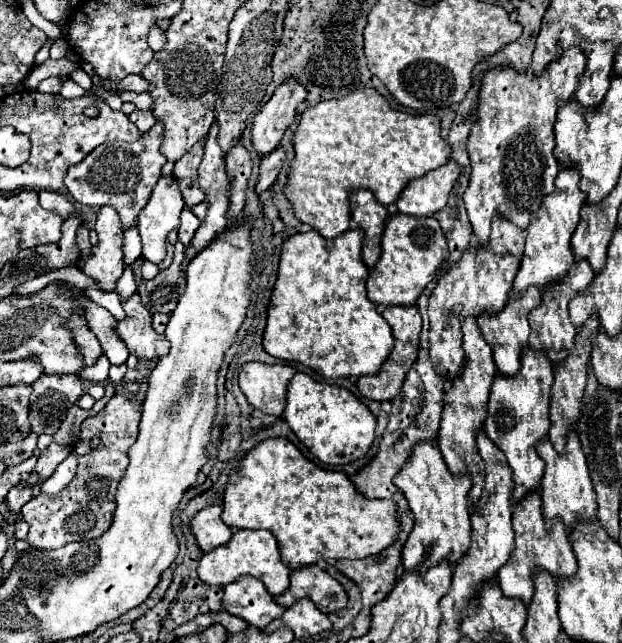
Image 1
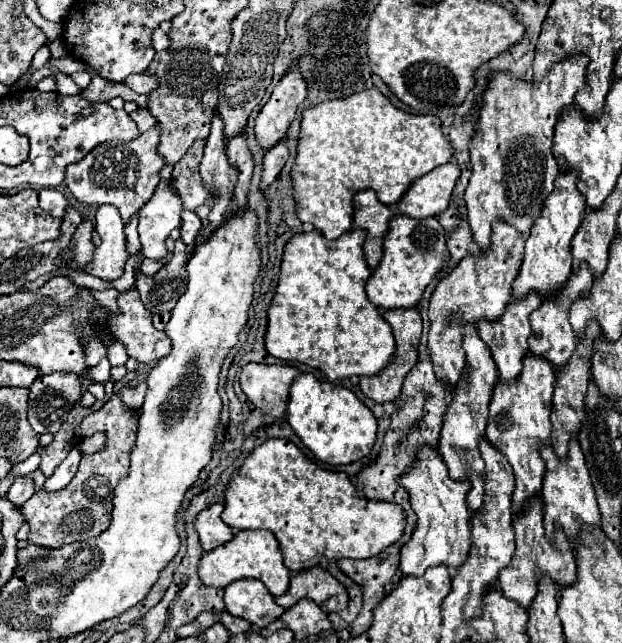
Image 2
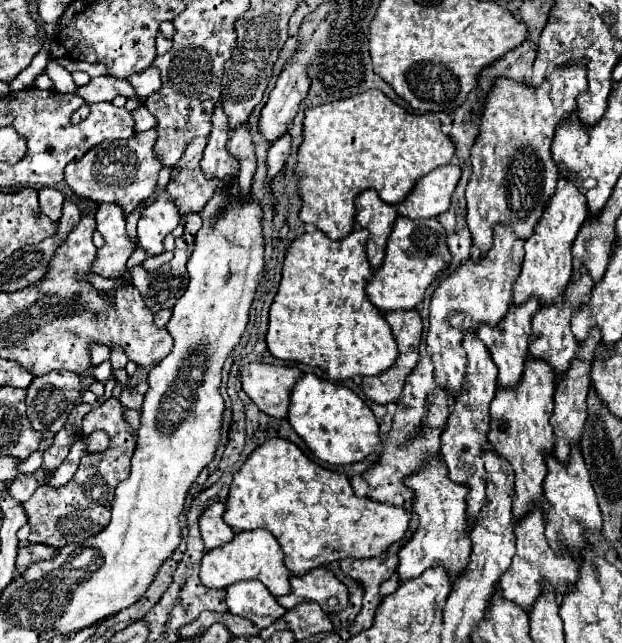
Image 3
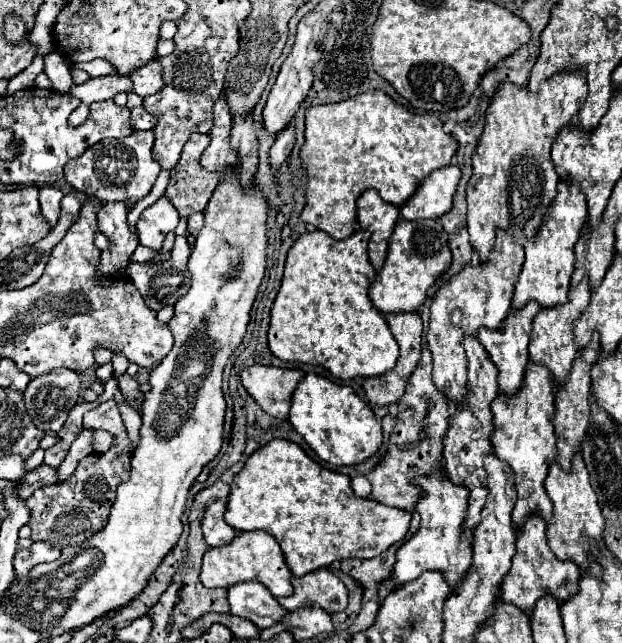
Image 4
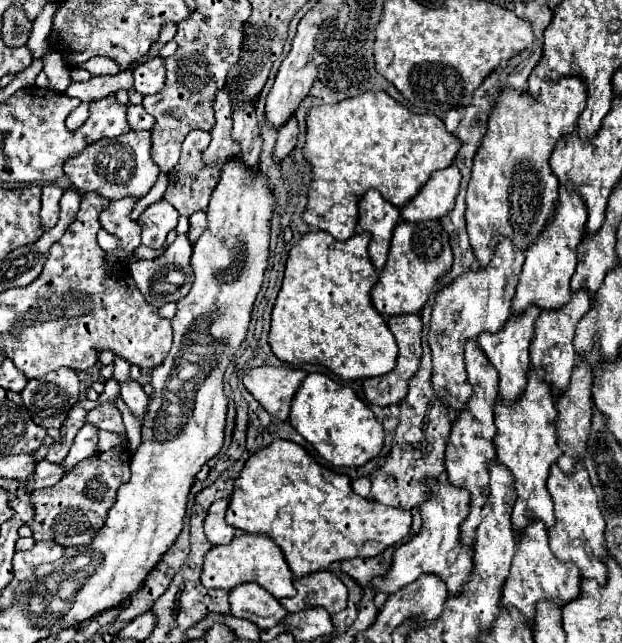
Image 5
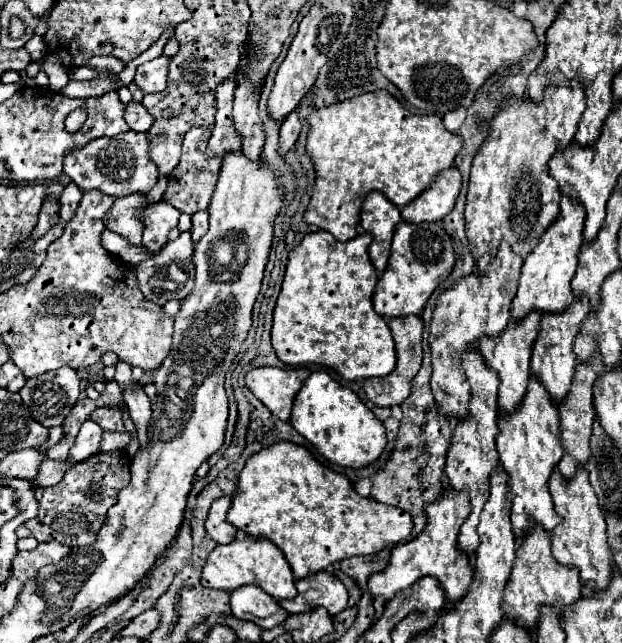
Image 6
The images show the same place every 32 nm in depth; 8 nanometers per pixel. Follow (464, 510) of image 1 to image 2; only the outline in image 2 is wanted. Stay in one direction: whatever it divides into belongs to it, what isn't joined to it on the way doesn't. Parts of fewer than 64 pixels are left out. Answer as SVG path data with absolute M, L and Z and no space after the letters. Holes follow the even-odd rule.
M424 448L418 462L398 480L410 492L412 510L418 516L412 538L400 550L402 576L420 576L430 566L448 566L458 570L470 552L470 518L466 506L468 482L456 482L448 476L448 468L438 452Z

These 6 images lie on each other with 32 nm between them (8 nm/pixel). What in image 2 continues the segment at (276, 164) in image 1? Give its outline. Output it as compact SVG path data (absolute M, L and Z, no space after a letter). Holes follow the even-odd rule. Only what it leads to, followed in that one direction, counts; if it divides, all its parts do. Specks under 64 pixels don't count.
M286 138L280 140L280 144L276 144L276 148L270 148L264 156L264 174L262 174L262 184L260 188L268 188L274 178L280 174L280 170L284 168L286 160L288 160L288 142Z

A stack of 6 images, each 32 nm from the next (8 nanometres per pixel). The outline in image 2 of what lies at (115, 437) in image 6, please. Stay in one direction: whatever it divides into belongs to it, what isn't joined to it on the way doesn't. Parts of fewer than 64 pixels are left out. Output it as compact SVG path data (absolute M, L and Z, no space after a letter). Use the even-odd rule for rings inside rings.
M96 432L96 434L92 434L90 438L84 438L82 442L80 442L80 448L82 448L82 452L86 454L92 454L92 452L98 452L100 448L104 448L104 444L106 444L106 436L102 434L102 432Z

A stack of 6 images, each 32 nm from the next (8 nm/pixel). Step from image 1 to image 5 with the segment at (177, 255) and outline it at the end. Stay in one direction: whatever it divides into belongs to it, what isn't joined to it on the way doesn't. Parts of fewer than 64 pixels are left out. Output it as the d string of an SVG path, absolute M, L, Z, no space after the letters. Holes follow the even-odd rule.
M178 234L178 238L162 252L162 256L156 256L152 260L140 260L128 266L132 278L136 280L136 286L140 288L146 302L154 306L164 306L166 302L178 302L182 300L190 288L192 288L192 268L188 264L192 256L192 242L188 240L188 234Z

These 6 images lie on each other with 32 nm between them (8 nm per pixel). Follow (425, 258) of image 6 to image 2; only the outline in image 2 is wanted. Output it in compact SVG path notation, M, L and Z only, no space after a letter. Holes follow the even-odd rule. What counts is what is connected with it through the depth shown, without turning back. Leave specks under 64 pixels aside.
M402 214L394 216L384 240L382 262L372 272L366 284L368 300L382 310L414 308L422 300L426 286L436 278L446 260L450 260L450 252L446 246L446 232L436 218L416 220Z

